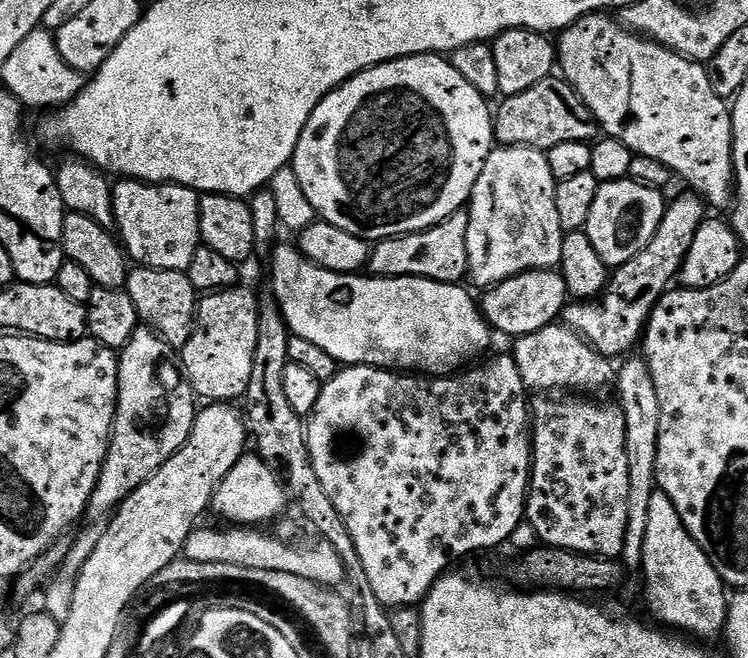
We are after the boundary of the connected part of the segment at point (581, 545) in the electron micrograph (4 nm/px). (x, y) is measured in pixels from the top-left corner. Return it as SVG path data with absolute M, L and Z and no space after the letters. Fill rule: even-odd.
M576 398L580 400L544 400L540 405L533 407L530 412L530 420L534 425L534 431L532 432L532 478L528 482L528 502L526 505L526 520L531 524L533 530L536 532L537 537L547 547L550 548L565 548L571 552L581 552L587 556L611 556L613 558L619 557L624 550L624 539L626 538L626 518L628 517L628 499L630 498L630 466L626 462L626 418L624 412L615 403L612 404L587 404L587 399Z

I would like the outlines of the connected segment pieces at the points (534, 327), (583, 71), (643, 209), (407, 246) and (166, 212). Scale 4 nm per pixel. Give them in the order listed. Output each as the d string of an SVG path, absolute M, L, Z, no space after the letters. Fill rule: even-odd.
M556 270L524 272L497 284L485 296L488 297L482 300L484 319L497 333L505 332L511 338L534 334L547 324L557 323L570 300L566 282Z
M584 16L559 33L558 68L564 71L563 79L594 114L605 137L622 142L637 156L658 158L711 207L731 205L732 113L726 101L714 94L707 67L629 32L608 16Z
M631 178L601 184L598 198L594 198L594 206L590 209L586 231L590 242L594 242L594 250L598 250L598 254L602 254L602 262L606 262L609 269L621 268L626 262L633 260L652 241L666 211L664 195L665 193L661 189L647 188L645 184L639 184L637 180Z
M455 212L433 228L416 232L412 236L398 236L395 240L381 240L371 249L371 275L376 278L417 276L423 280L437 280L443 284L460 284L468 275L468 251L466 232L468 213Z
M121 179L112 190L112 205L116 215L116 228L118 229L119 239L122 241L122 247L129 257L137 265L145 268L161 268L162 270L174 270L175 272L187 272L190 262L194 258L197 248L201 247L200 238L200 196L192 188L183 188L181 184L158 184L149 186L142 180Z

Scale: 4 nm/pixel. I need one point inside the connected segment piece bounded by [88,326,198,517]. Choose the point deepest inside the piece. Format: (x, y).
(156, 408)

